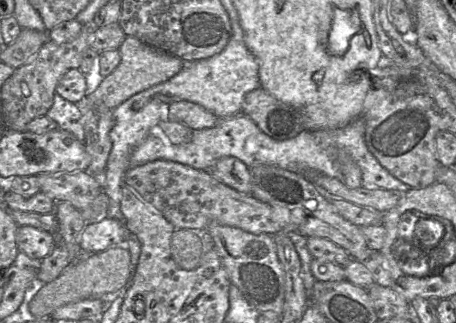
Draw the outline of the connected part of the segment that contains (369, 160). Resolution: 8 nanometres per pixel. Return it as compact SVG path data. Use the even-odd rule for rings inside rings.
M243 114L221 118L213 127L193 130L192 138L185 144L173 144L158 128L131 153L129 167L136 167L155 160L168 160L181 163L194 169L207 171L219 159L233 156L244 162L248 168L260 164L275 165L280 168L301 173L324 174L342 180L341 167L346 159L355 162L362 173L362 188L380 188L405 193L411 187L404 184L385 169L368 150L364 139L364 125L356 122L344 129L306 130L296 137L276 140L264 132Z

